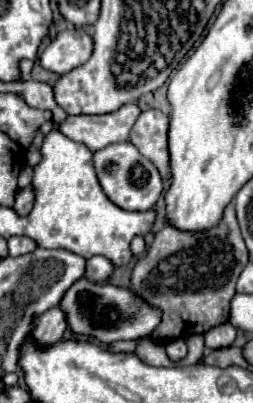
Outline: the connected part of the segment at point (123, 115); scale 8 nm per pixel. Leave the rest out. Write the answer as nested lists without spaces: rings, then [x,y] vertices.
[[[130,102],[116,112],[102,116],[68,116],[60,126],[60,132],[96,152],[108,144],[126,142],[140,112],[138,102]]]

